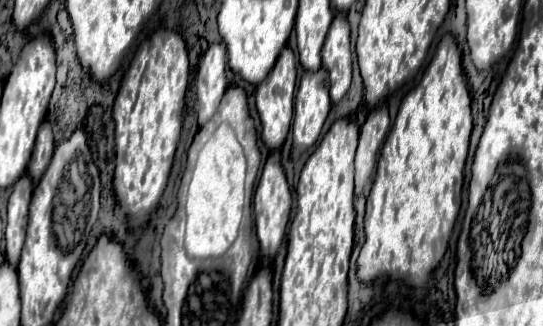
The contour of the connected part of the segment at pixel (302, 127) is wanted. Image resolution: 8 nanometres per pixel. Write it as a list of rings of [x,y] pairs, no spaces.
[[[327,69],[305,71],[295,95],[293,115],[293,149],[309,149],[321,135],[325,117],[329,113],[331,99],[327,87]]]

